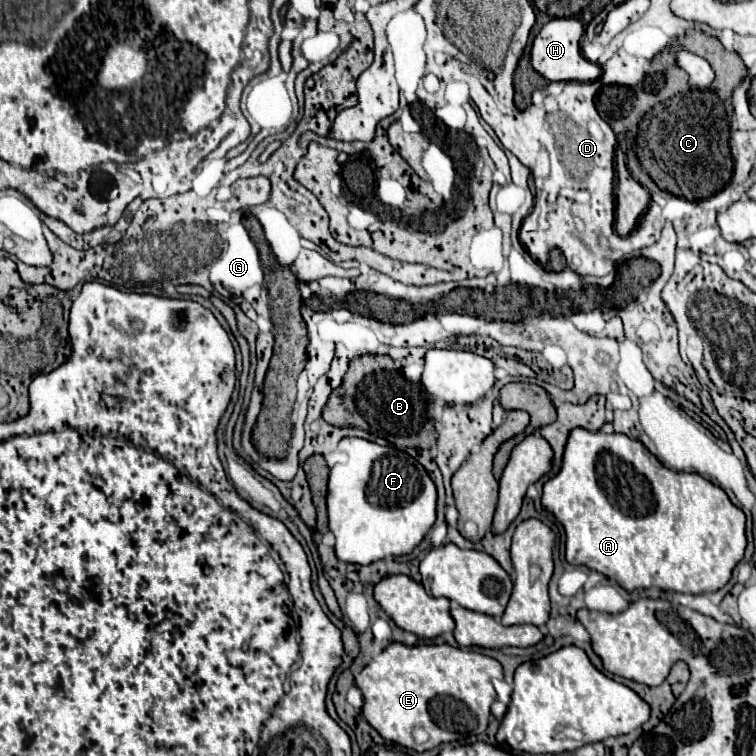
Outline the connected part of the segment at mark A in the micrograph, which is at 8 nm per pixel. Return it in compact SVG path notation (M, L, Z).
M574 428L568 436L568 442L564 446L564 456L562 456L562 466L560 472L550 478L544 484L544 494L542 494L542 508L552 512L556 520L566 528L566 560L572 566L586 566L590 570L596 570L604 574L608 580L620 584L626 592L634 592L640 588L660 588L660 590L674 590L674 592L686 592L686 594L702 594L702 592L716 592L718 588L726 586L730 580L732 568L742 560L744 548L746 548L746 516L740 508L736 508L726 492L712 484L710 480L702 478L700 474L688 474L688 472L676 472L666 468L654 454L648 452L648 448L634 438L628 438L626 434L604 434L604 432L588 432L584 428Z

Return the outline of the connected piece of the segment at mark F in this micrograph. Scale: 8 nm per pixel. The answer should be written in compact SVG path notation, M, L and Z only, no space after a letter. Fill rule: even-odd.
M342 438L338 462L330 468L326 495L328 522L336 536L336 556L352 564L370 564L392 554L412 552L436 520L436 486L424 466L394 446L380 446L364 438Z

